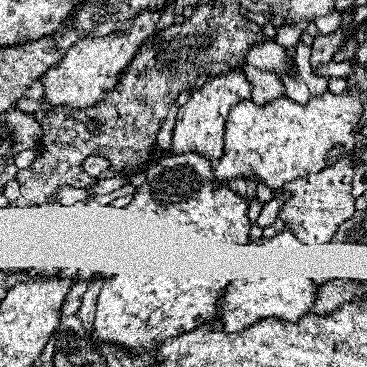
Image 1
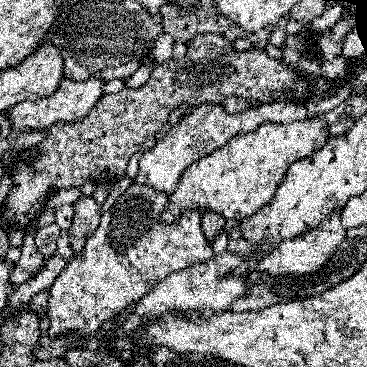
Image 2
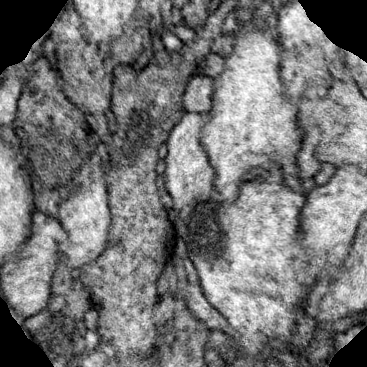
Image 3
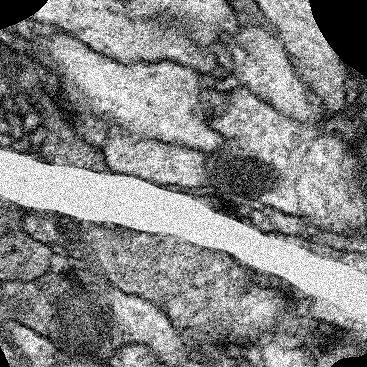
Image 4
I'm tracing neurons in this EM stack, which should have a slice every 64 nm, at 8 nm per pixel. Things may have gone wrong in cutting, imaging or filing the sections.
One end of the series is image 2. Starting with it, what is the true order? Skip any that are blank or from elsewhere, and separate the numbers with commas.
2, 4, 3, 1

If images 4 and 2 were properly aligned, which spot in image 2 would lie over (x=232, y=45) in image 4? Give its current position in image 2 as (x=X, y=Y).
(x=249, y=257)

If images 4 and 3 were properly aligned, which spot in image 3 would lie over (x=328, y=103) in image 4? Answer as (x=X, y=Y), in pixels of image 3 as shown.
(x=324, y=304)

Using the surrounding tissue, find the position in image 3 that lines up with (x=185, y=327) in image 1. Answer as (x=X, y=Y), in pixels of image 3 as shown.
(x=307, y=283)

